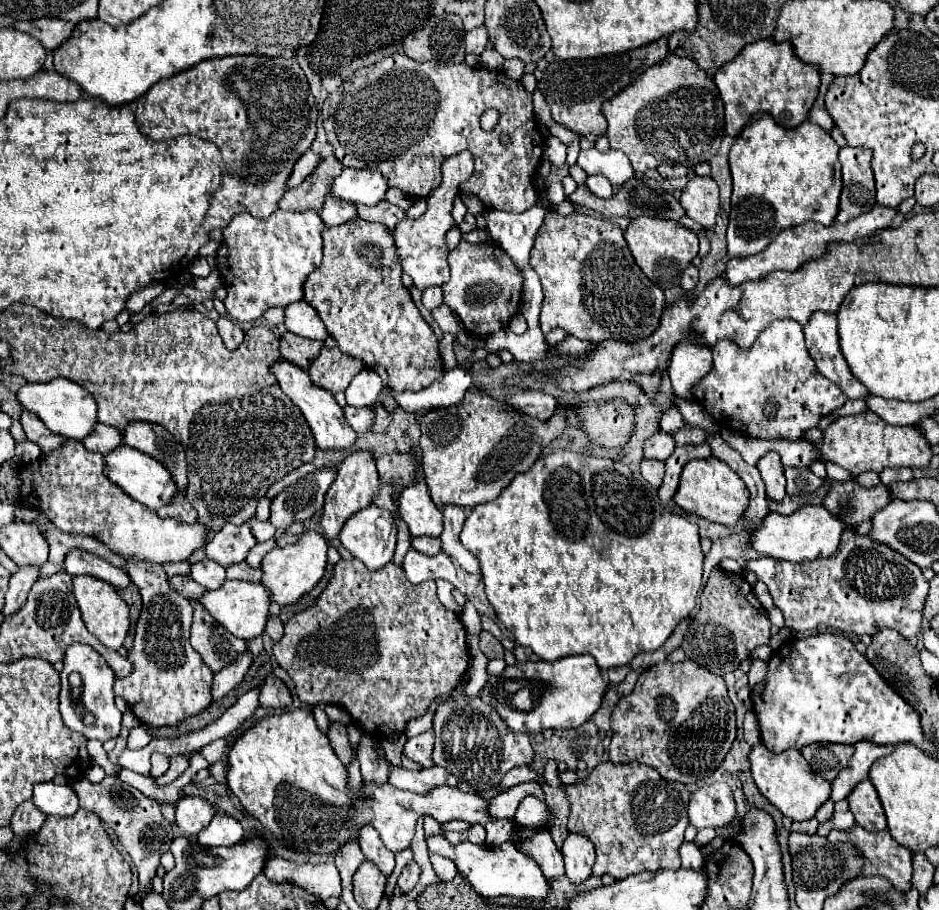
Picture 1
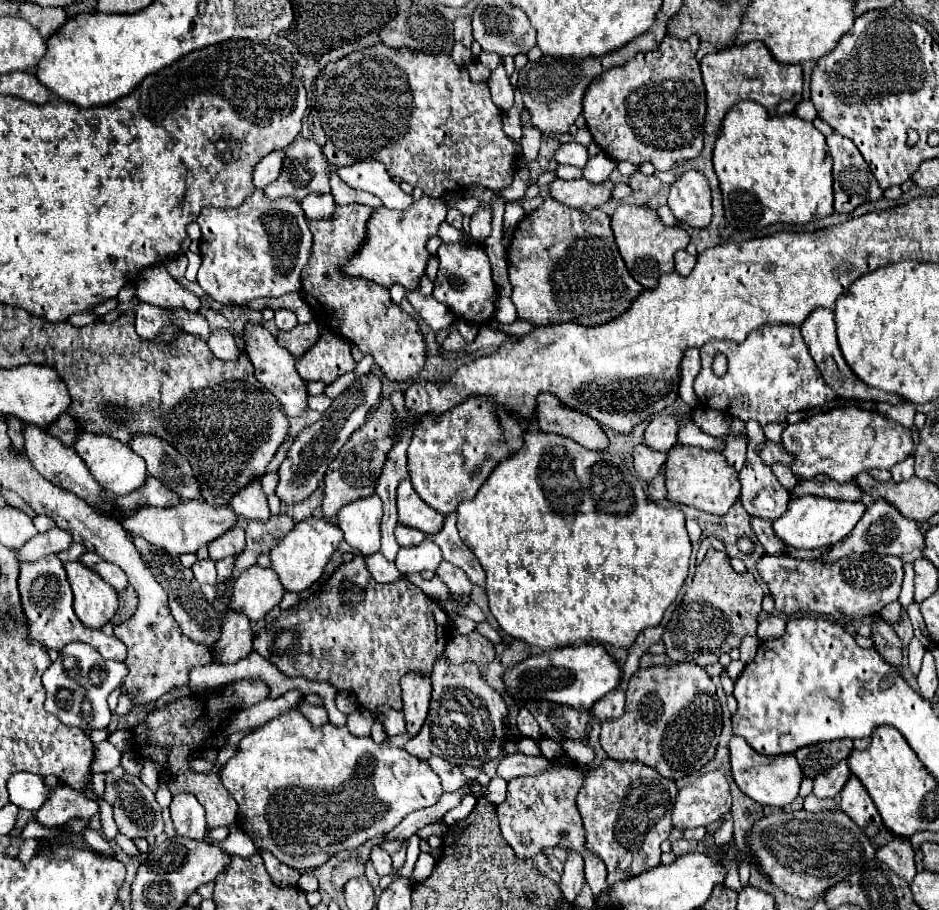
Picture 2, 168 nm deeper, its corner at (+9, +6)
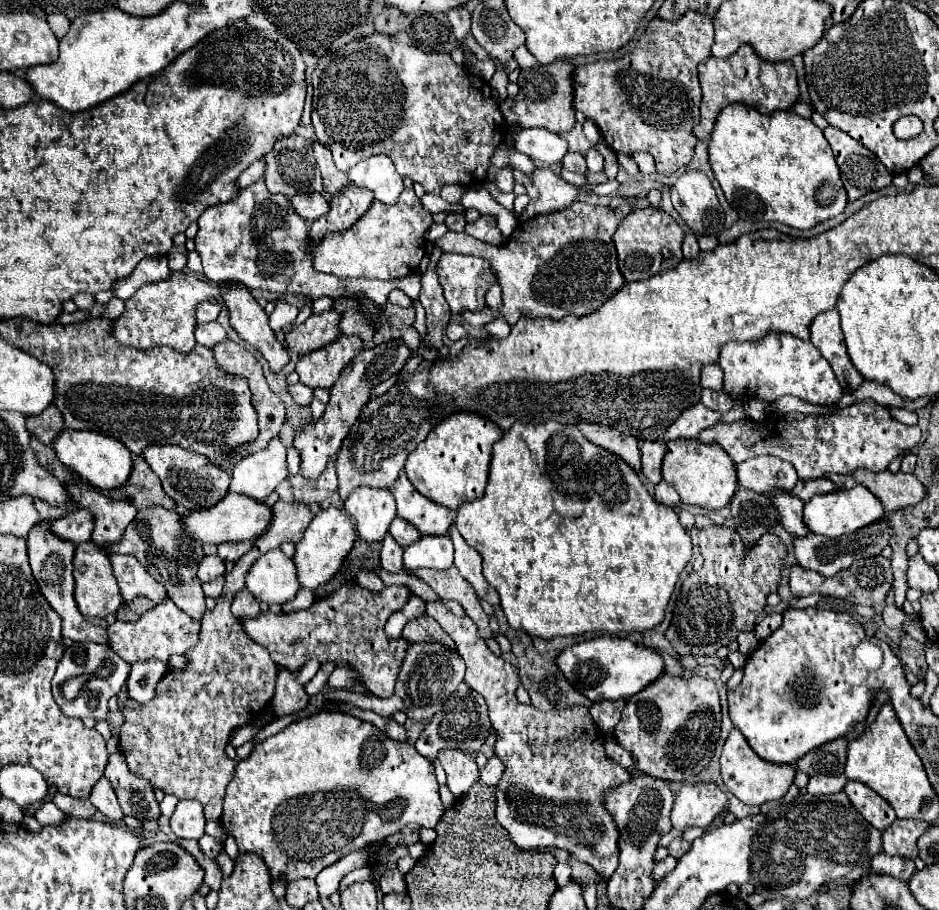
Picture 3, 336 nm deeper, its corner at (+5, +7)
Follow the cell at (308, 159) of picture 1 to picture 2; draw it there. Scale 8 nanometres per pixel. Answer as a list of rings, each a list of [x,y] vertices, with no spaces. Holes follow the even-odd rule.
[[[276,150],[276,152],[270,152],[268,156],[264,156],[256,168],[254,168],[254,186],[256,188],[266,188],[272,180],[276,180],[278,172],[280,172],[280,164],[282,164],[282,158],[284,158],[284,152],[282,150]]]

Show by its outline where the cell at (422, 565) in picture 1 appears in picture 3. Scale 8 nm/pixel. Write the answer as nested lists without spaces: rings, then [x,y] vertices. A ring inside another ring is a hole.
[[[448,535],[422,537],[404,549],[404,569],[448,569],[454,561],[454,547]]]

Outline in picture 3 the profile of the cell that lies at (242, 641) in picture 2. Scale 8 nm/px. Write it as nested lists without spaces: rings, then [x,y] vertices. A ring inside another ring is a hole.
[[[238,591],[234,595],[234,601],[232,601],[232,613],[236,619],[244,621],[244,619],[250,619],[250,617],[258,617],[260,615],[260,603],[246,591]]]

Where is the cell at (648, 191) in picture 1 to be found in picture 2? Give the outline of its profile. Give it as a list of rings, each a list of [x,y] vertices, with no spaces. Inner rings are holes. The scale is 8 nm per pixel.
[[[556,178],[554,182],[550,182],[550,196],[564,206],[582,212],[592,212],[594,208],[598,208],[598,204],[604,204],[612,198],[612,188],[614,184],[610,180],[602,184],[592,184],[584,178],[578,180]]]

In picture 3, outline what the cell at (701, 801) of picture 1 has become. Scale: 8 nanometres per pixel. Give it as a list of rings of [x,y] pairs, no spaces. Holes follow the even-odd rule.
[[[714,781],[684,785],[672,807],[672,825],[680,831],[688,827],[706,829],[726,807],[728,797]]]

